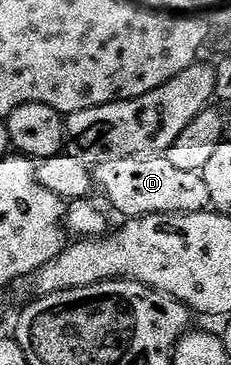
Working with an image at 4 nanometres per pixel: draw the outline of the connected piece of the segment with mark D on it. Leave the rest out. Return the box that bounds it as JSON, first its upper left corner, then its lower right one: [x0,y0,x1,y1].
[92,157,211,220]

